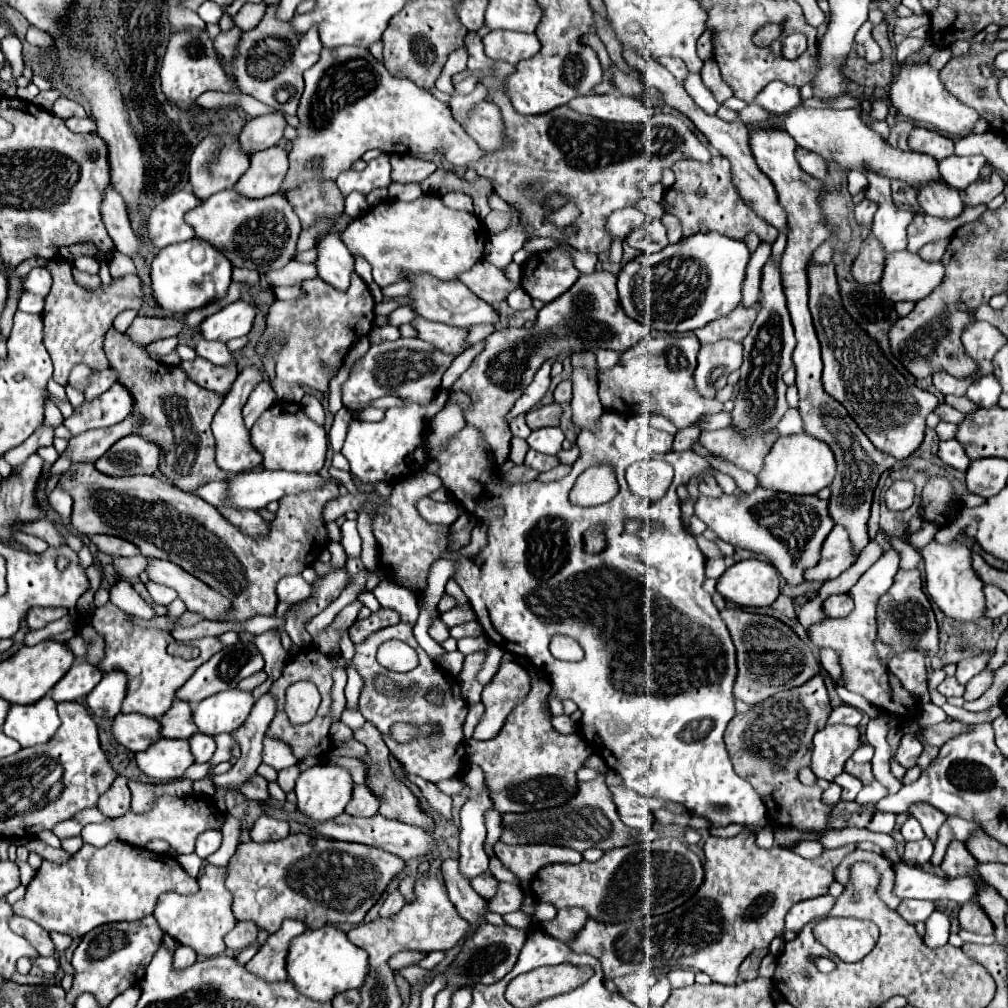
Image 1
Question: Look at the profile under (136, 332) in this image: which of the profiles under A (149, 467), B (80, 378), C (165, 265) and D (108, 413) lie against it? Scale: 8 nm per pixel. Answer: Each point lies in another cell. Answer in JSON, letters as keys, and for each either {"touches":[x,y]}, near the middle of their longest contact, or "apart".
{"A":"apart","B":"apart","C":{"touches":[175,317]},"D":"apart"}

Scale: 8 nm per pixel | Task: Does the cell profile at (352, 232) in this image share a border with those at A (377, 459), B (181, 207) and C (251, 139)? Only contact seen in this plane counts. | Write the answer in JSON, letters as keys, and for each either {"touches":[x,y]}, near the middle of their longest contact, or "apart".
{"A":"apart","B":"apart","C":"apart"}

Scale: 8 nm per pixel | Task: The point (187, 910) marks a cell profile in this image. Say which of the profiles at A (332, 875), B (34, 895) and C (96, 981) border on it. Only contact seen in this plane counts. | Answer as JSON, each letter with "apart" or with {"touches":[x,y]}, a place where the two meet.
{"A":{"touches":[230,893]},"B":{"touches":[178,893]},"C":{"touches":[158,924]}}

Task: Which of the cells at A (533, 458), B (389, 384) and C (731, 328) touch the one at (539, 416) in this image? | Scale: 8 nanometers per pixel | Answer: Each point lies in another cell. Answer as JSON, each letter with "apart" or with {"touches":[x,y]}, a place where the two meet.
{"A":"apart","B":"apart","C":"apart"}

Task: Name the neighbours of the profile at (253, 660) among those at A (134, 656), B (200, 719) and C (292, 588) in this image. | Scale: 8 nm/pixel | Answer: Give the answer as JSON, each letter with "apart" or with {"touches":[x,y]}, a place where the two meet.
{"A":{"touches":[195,670]},"B":{"touches":[214,694]},"C":"apart"}

